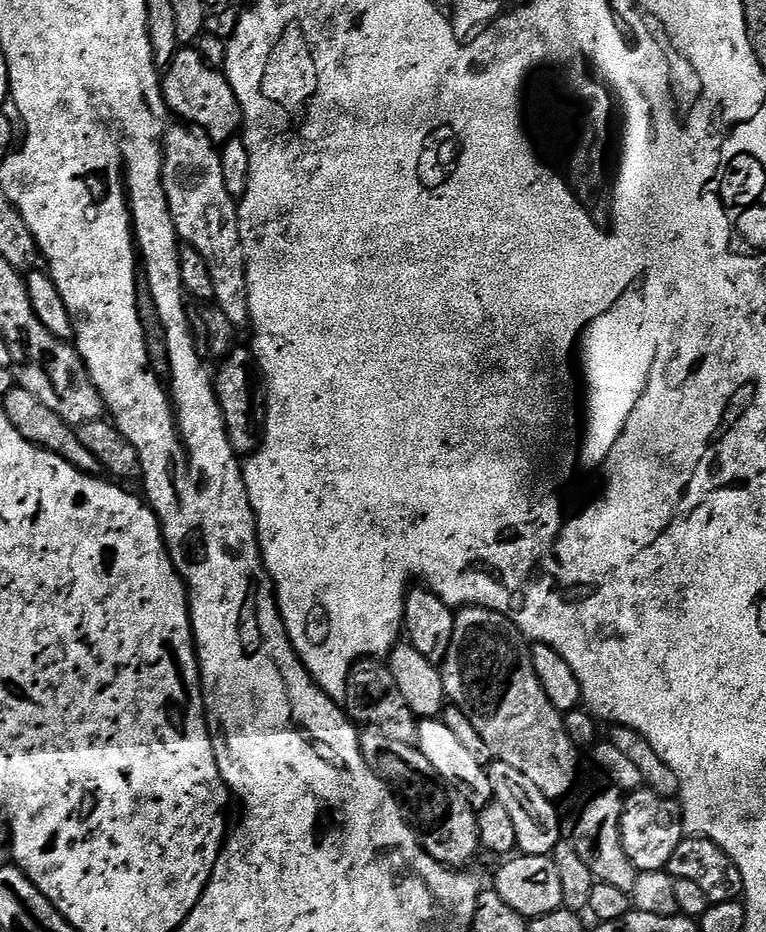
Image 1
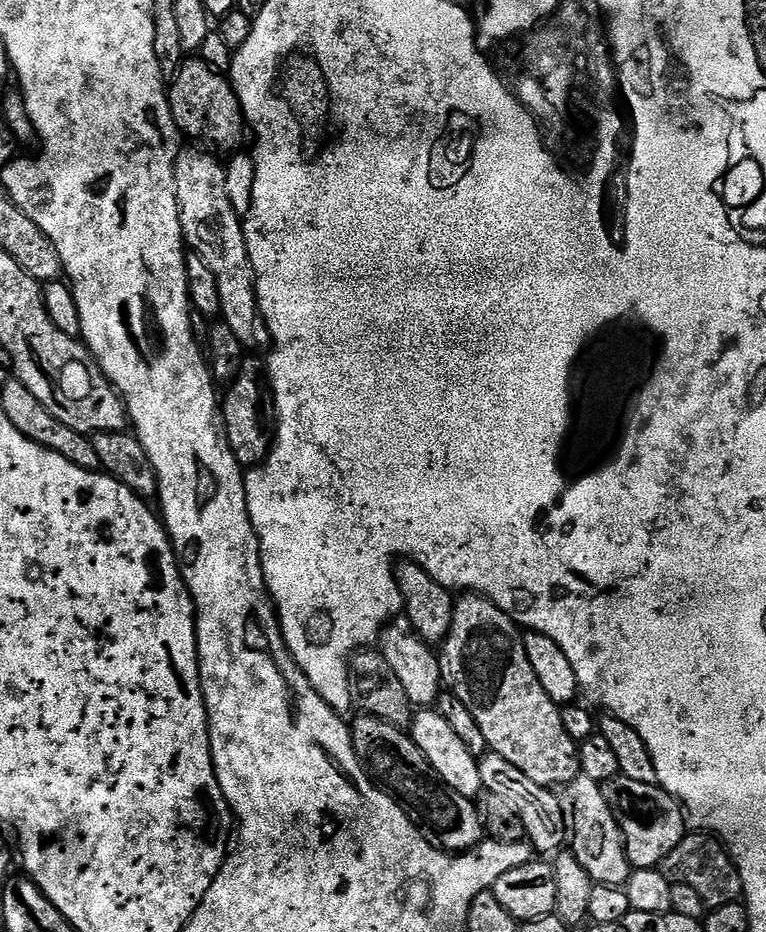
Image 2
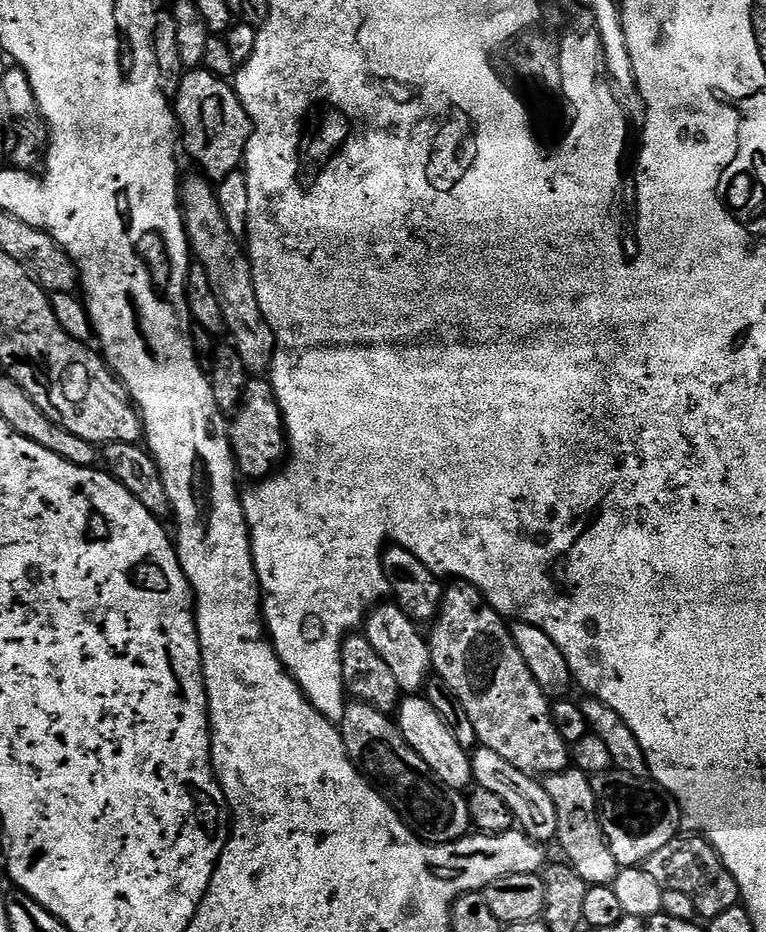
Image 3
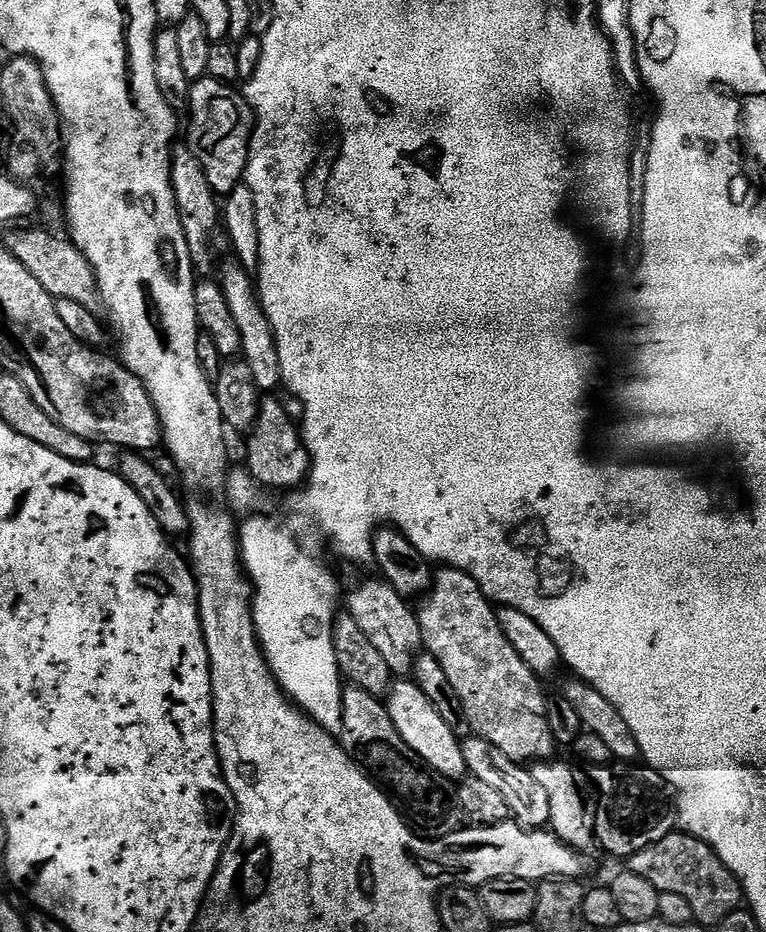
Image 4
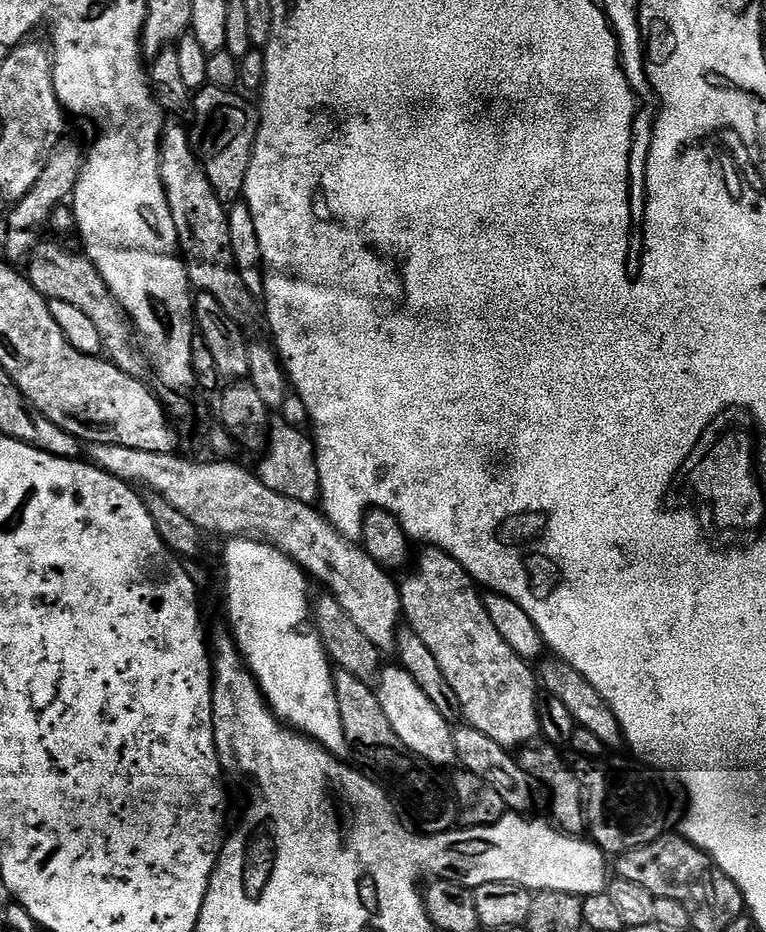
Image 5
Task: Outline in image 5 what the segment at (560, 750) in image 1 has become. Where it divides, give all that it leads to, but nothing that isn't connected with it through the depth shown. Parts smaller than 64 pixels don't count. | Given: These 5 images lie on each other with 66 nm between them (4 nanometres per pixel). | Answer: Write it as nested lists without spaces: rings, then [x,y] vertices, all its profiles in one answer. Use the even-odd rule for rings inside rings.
[[[425,547],[424,552],[415,561],[414,567],[407,573],[408,577],[399,581],[400,606],[407,627],[414,629],[418,638],[426,642],[430,654],[434,654],[442,674],[446,674],[446,682],[450,682],[454,694],[458,694],[458,702],[467,727],[486,734],[498,746],[509,750],[519,750],[533,743],[532,739],[540,736],[538,726],[538,676],[530,669],[529,661],[524,660],[510,646],[506,646],[506,638],[498,634],[494,622],[490,622],[490,614],[484,605],[484,596],[472,576],[450,554],[441,548]]]

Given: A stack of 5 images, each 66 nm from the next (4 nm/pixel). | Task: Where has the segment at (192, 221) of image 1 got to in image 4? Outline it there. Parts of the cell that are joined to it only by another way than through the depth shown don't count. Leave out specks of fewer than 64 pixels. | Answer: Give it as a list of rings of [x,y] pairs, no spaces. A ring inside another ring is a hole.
[[[229,258],[220,268],[218,283],[226,300],[226,306],[234,318],[234,326],[238,326],[240,335],[240,356],[250,366],[250,374],[261,393],[272,394],[281,387],[280,363],[276,349],[276,336],[272,333],[270,322],[266,318],[264,308],[260,305],[260,297],[254,287],[254,280],[249,271],[235,259]]]

